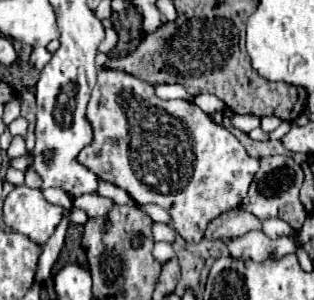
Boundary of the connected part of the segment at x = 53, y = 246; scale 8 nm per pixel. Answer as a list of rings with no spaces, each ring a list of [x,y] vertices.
[[[70,209],[64,211],[64,217],[62,217],[60,225],[56,227],[54,235],[42,245],[42,255],[40,255],[38,271],[36,271],[36,281],[38,281],[38,283],[42,283],[42,281],[46,281],[46,279],[52,277],[52,267],[54,267],[54,263],[56,263],[60,251],[62,251],[64,237],[66,237],[66,233],[68,233],[68,227],[72,225],[72,221],[70,221],[70,213],[72,213]]]

